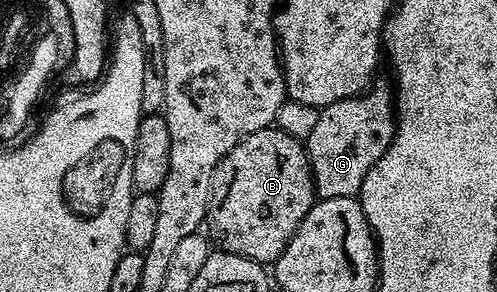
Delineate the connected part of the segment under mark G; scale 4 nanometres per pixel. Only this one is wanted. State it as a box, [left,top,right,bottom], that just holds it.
[305,84,397,198]

